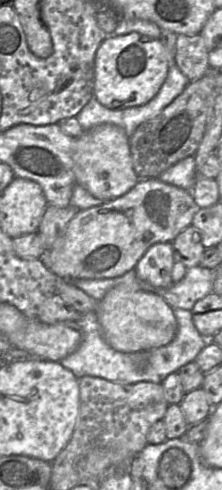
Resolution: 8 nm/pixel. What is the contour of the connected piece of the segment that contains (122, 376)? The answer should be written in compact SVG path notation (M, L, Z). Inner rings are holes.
M173 308L173 312L177 320L177 333L170 343L149 350L129 353L116 351L106 342L95 311L81 314L77 320L82 334L81 343L73 353L59 362L78 379L83 376L93 376L115 383L162 383L169 374L177 373L182 366L194 361L205 346L206 338L196 329L191 311Z

